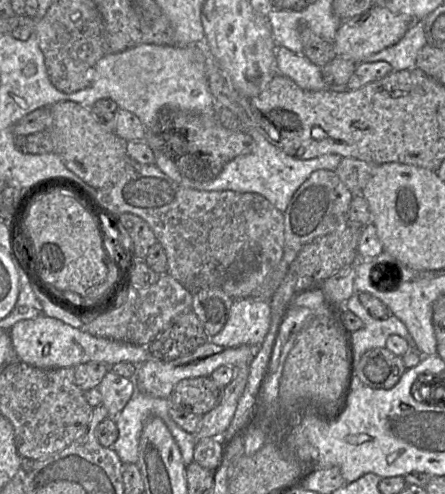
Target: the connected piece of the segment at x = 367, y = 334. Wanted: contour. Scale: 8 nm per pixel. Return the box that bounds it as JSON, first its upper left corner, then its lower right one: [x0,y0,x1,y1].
[343,293,416,366]

